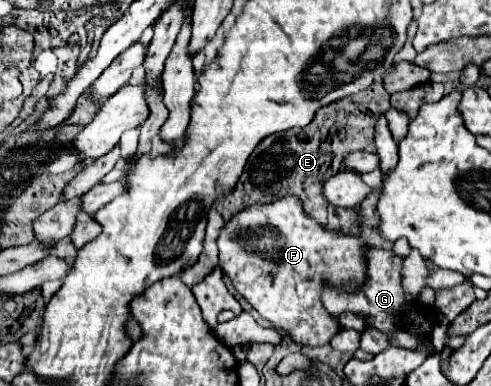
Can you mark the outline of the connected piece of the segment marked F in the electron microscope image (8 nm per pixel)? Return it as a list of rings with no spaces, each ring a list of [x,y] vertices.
[[[289,194],[271,204],[255,204],[239,214],[231,216],[219,232],[219,266],[233,282],[239,296],[243,296],[261,318],[269,320],[273,328],[285,332],[295,344],[307,348],[321,348],[339,332],[339,322],[327,314],[321,294],[325,286],[337,288],[339,292],[359,292],[363,282],[367,282],[367,248],[361,244],[361,236],[345,234],[341,230],[327,230],[315,218],[303,210],[303,202]]]

